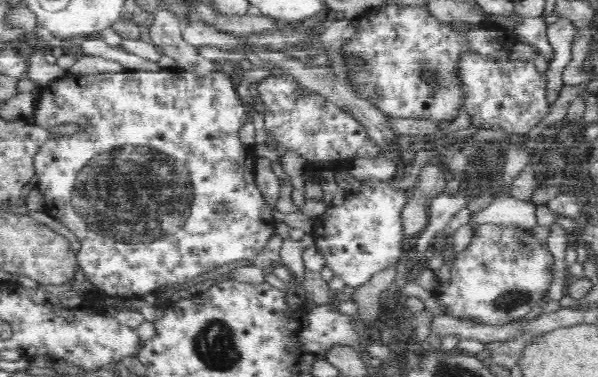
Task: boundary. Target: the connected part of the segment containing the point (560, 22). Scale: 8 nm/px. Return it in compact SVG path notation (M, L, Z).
M553 18L549 20L547 26L547 37L552 46L554 58L549 62L548 72L546 72L546 97L550 102L558 98L562 86L562 70L570 64L572 60L572 40L576 38L576 26L566 18Z

